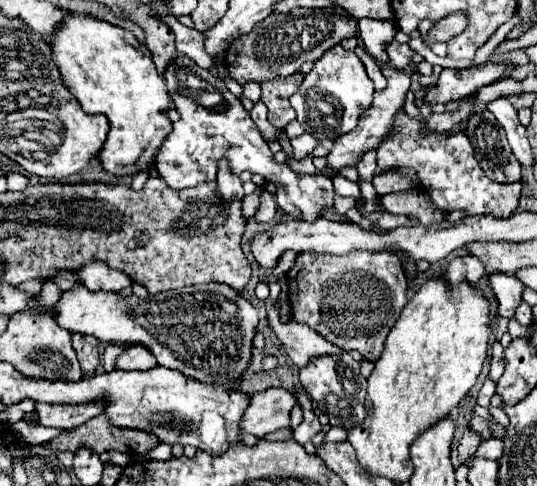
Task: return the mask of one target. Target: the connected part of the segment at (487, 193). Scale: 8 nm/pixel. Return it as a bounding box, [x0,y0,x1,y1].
[377,112,521,218]

